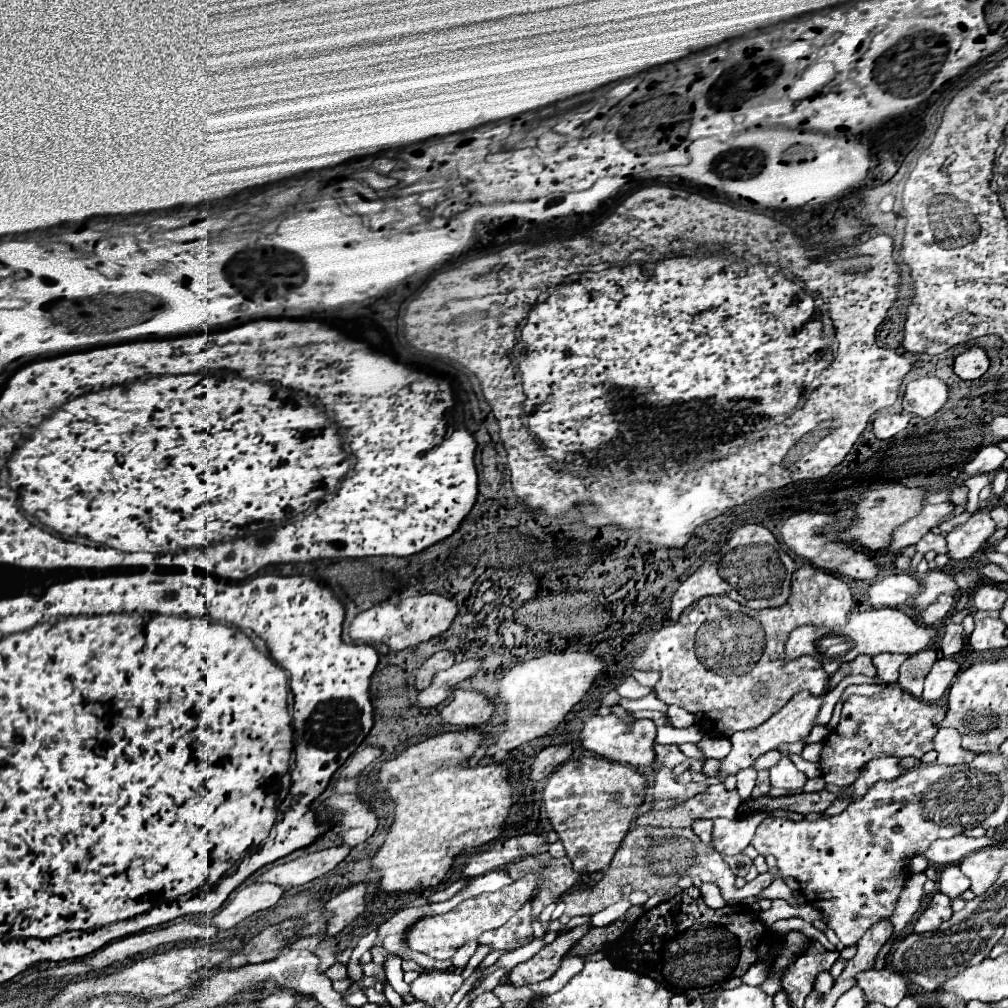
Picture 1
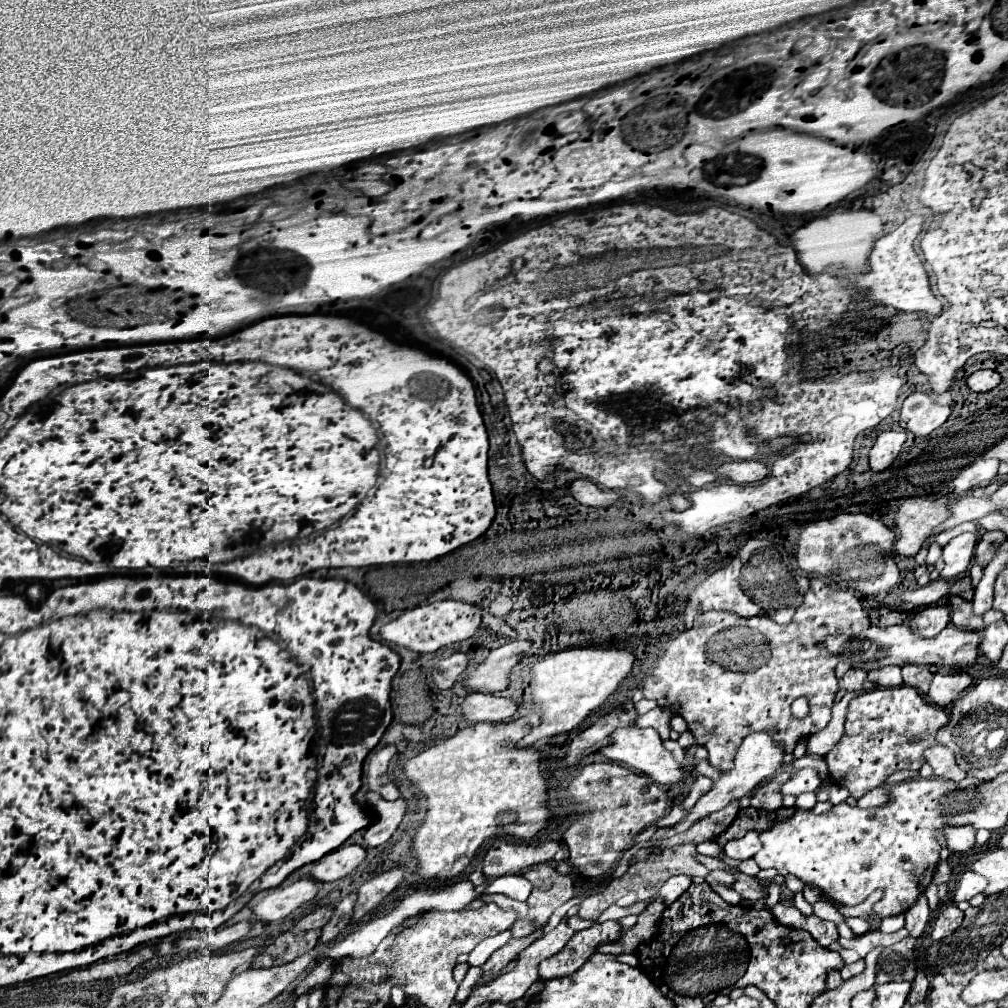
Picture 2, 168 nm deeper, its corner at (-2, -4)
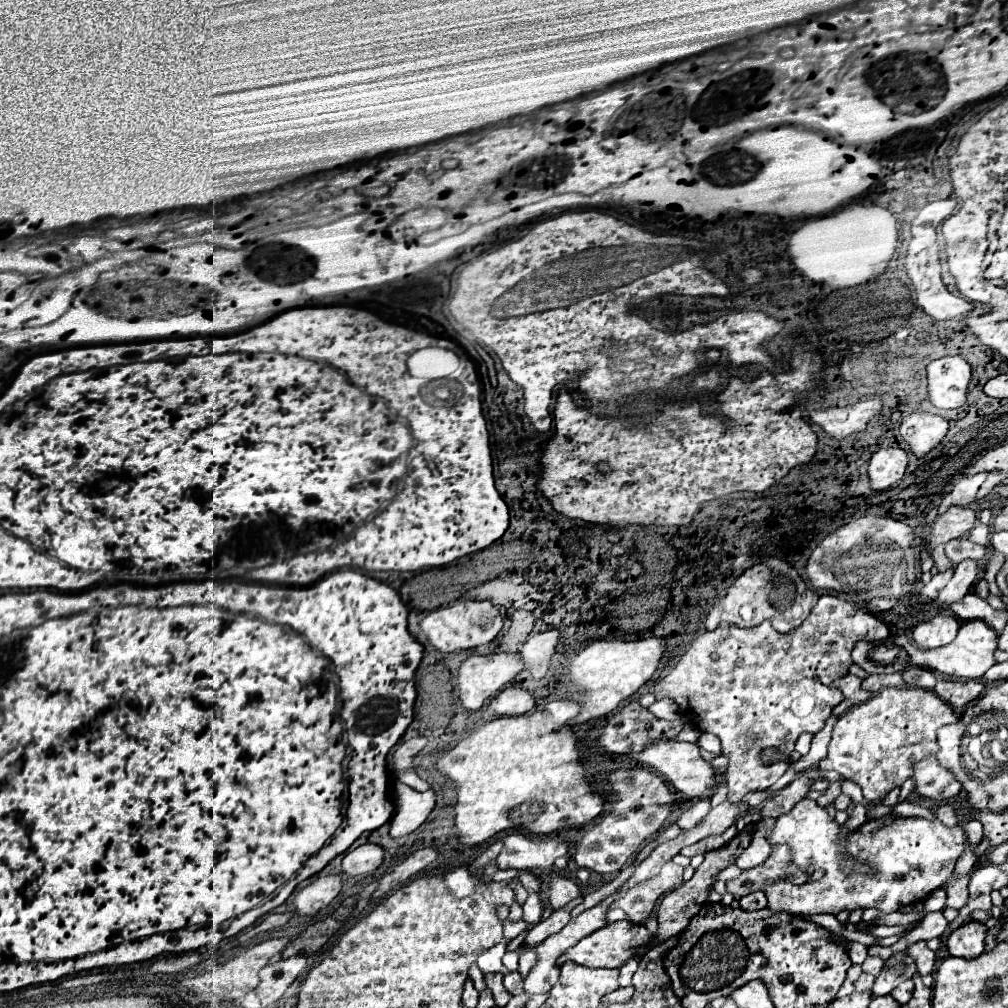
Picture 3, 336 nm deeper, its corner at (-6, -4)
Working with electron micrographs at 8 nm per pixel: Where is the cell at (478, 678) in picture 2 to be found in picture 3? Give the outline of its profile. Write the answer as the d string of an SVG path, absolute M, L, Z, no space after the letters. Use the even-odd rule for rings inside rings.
M549 630L543 634L533 634L527 638L525 644L521 644L519 648L519 656L523 656L523 664L525 670L535 678L543 678L547 668L549 668L549 658L555 650L555 644L559 640L559 632L557 630Z

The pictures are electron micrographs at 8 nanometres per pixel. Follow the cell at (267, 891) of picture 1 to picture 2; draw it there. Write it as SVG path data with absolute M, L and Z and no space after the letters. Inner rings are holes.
M311 878L293 882L291 886L279 886L273 890L265 890L259 894L261 898L255 904L255 916L263 922L287 918L301 904L313 900L317 896L317 892L319 892L317 882Z

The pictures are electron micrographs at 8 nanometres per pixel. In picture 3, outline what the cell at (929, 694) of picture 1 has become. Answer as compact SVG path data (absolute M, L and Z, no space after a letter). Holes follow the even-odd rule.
M939 680L935 694L953 708L961 708L979 698L983 694L983 688L985 686L979 680Z

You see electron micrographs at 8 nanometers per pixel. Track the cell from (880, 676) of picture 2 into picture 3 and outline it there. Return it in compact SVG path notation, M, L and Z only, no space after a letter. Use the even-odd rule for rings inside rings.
M891 672L891 674L871 674L863 680L863 688L865 690L871 690L871 692L879 692L883 688L889 688L889 686L907 686L901 678L899 672Z

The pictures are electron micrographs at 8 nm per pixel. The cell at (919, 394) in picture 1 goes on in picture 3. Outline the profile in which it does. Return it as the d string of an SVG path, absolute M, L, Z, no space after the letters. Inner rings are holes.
M913 412L901 422L901 436L915 456L925 456L947 434L949 422L931 412Z

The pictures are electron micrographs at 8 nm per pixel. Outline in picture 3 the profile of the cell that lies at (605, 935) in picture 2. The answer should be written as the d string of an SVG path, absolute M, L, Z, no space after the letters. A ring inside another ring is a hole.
M619 920L619 922L611 922L599 930L595 930L593 934L585 936L579 944L575 944L573 948L569 948L561 958L559 964L571 960L575 964L581 966L591 966L591 968L619 968L625 960L633 958L637 948L643 944L651 942L651 934L641 926L641 924L633 924L627 920Z

